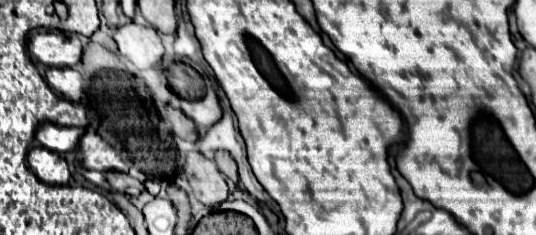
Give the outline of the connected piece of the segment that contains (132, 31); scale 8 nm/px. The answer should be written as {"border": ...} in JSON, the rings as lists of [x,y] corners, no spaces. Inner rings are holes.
{"border":[[[135,22],[115,30],[115,42],[119,52],[137,68],[153,68],[163,58],[163,44],[155,28],[139,26]]]}

